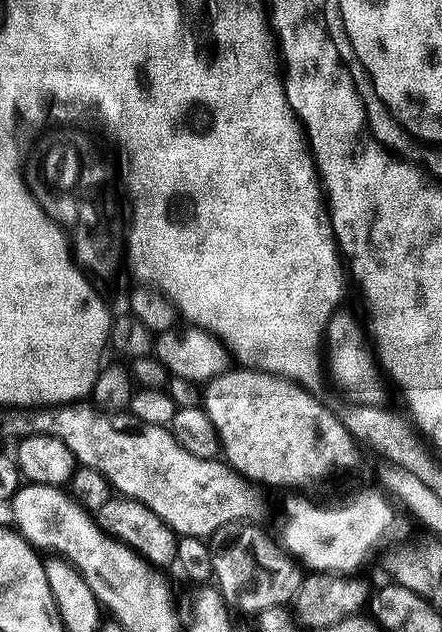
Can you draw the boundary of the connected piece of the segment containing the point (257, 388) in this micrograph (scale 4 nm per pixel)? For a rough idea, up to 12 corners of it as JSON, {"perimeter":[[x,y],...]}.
{"perimeter":[[231,367],[201,408],[222,460],[303,489],[359,461],[295,381]]}

